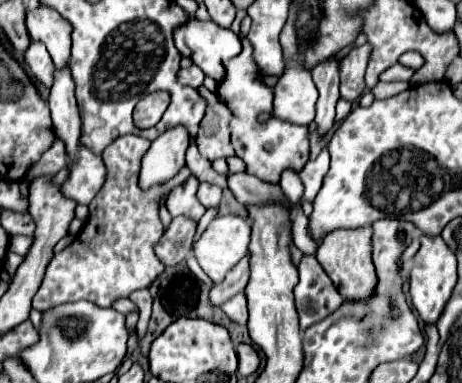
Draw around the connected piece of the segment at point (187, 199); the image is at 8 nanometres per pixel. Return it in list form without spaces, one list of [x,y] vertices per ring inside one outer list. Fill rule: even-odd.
[[[191,175],[189,181],[177,189],[173,189],[165,201],[165,207],[169,209],[171,217],[177,215],[189,215],[189,219],[199,221],[205,213],[205,207],[197,201],[195,193],[197,193],[197,179]]]

